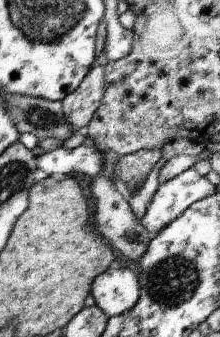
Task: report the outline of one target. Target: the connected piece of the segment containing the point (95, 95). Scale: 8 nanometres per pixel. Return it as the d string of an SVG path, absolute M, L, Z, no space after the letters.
M97 63L87 73L79 88L61 101L72 131L89 125L94 119L95 113L102 107L103 97L106 96L106 85L105 66Z

